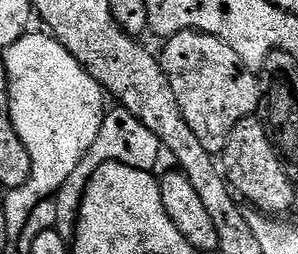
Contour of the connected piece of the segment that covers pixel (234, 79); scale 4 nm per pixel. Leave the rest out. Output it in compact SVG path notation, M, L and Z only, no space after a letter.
M179 32L167 37L163 44L164 53L159 53L158 59L174 90L174 98L178 98L186 126L194 130L198 142L208 152L223 153L234 126L249 119L260 107L257 73L250 71L226 42L205 32Z

